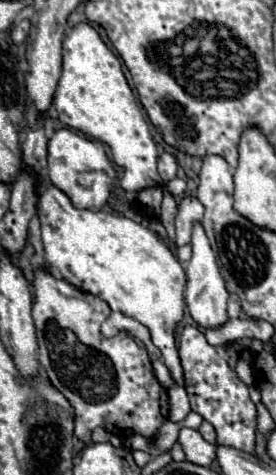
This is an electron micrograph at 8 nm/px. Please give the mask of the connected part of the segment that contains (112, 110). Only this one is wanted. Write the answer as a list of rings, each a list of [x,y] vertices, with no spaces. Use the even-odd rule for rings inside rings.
[[[89,24],[73,26],[63,40],[63,74],[53,104],[63,124],[107,144],[113,150],[113,162],[125,168],[121,178],[125,190],[139,192],[153,184],[161,184],[157,172],[157,146],[123,76],[121,62]]]

